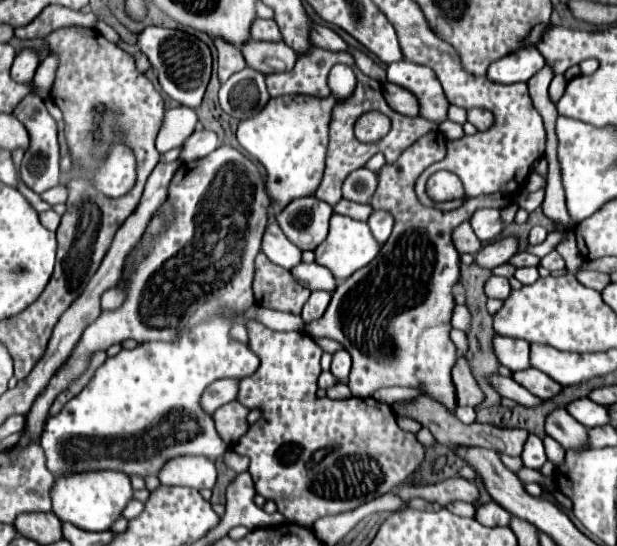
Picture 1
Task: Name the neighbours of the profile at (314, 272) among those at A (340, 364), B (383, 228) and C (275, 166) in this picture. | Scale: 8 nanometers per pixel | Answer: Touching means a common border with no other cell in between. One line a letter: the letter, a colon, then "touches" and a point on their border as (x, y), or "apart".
A: apart
B: apart
C: apart

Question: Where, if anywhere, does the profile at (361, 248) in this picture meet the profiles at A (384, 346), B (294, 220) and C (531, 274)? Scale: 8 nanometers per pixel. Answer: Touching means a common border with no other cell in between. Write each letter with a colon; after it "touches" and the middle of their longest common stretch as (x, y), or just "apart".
A: touches (363, 266)
B: touches (327, 232)
C: apart

